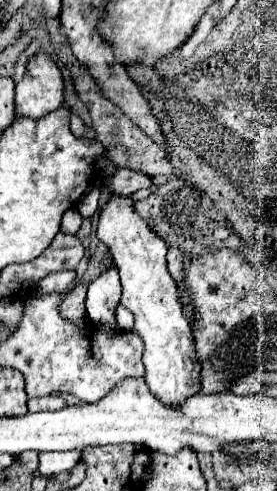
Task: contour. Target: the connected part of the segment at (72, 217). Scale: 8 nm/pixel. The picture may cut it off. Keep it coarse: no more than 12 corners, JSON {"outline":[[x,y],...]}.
{"outline":[[78,209],[62,217],[62,231],[76,233],[82,225]]}

